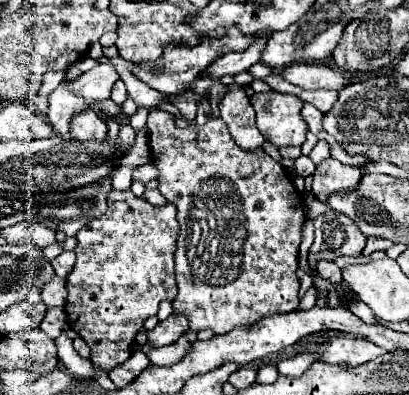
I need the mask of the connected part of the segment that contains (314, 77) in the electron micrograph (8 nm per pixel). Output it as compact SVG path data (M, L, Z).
M294 63L282 71L284 79L302 87L302 89L342 89L352 83L352 77L346 73L336 73L322 63Z

